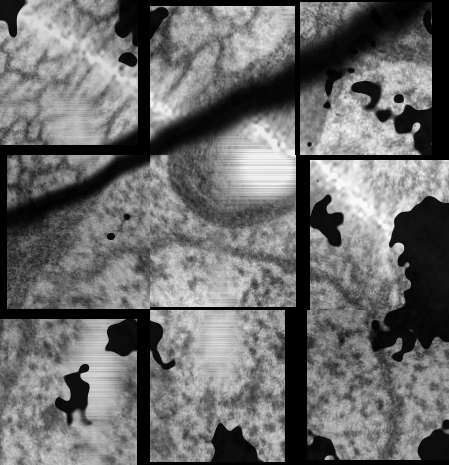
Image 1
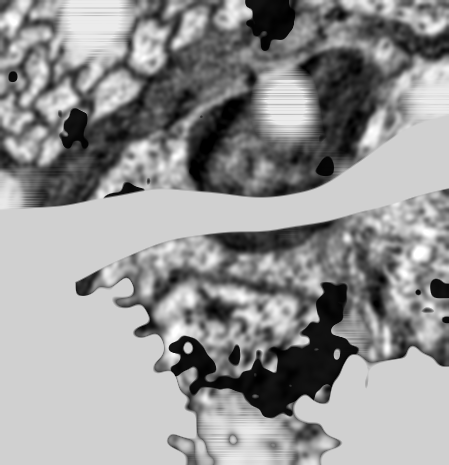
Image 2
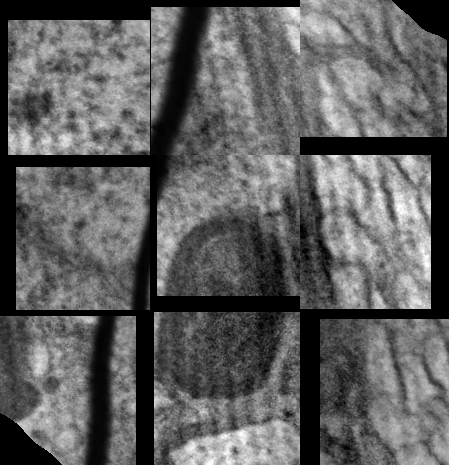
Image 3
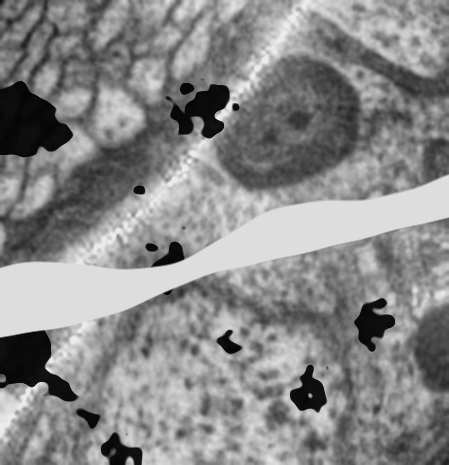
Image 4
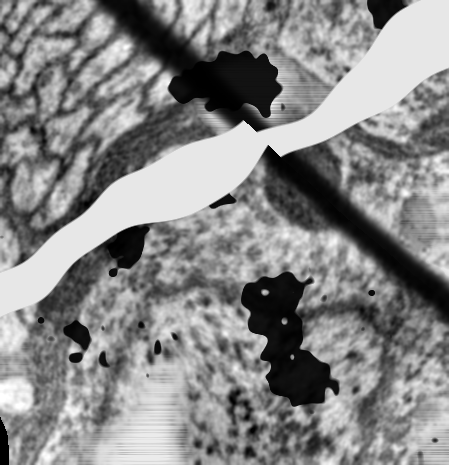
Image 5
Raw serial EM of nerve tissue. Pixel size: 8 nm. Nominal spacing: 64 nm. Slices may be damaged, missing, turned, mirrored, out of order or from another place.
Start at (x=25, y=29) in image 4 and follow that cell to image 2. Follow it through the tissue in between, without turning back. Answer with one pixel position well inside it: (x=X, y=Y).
(x=47, y=11)

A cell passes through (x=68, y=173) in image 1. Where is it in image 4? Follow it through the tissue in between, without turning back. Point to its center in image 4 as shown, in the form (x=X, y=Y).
(x=2, y=190)

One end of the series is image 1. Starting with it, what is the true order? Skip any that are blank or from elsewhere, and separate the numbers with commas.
1, 2, 3, 5, 4

